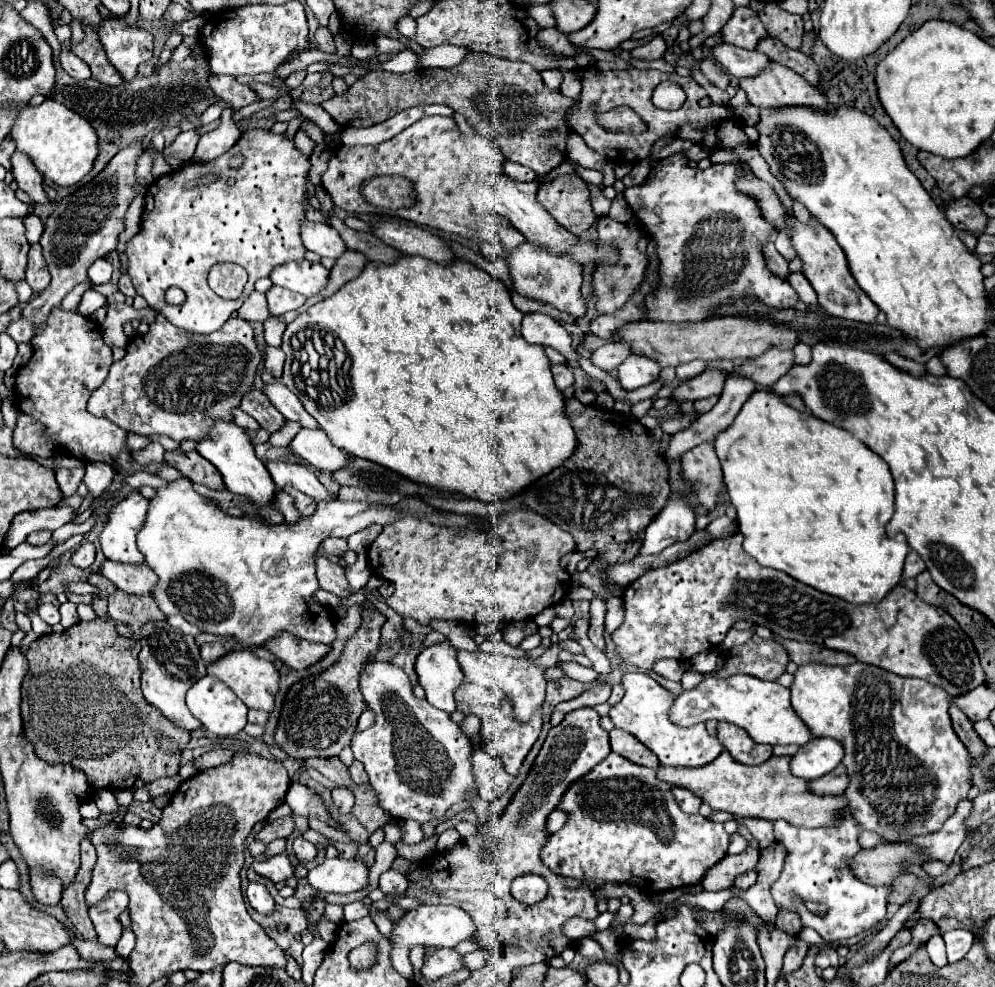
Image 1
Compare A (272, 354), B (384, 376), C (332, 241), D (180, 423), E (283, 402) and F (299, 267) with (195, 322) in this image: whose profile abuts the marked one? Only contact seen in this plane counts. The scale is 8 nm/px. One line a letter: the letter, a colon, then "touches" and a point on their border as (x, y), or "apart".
A: apart
B: apart
C: touches (300, 236)
D: touches (191, 331)
E: apart
F: touches (284, 263)

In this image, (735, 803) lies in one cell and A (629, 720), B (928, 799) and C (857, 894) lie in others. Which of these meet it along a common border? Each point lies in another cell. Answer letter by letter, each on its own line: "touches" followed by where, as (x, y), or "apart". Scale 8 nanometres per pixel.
A: touches (694, 766)
B: touches (846, 801)
C: touches (817, 827)

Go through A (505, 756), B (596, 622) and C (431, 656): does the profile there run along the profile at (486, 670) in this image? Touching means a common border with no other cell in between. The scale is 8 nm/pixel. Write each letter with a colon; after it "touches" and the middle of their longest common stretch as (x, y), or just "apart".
A: touches (518, 720)
B: apart
C: touches (459, 664)

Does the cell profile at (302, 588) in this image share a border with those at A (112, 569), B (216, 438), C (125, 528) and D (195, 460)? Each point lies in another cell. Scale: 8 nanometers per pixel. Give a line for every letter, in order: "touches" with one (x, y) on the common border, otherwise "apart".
A: touches (155, 574)
B: touches (268, 522)
C: touches (138, 532)
D: touches (188, 478)

